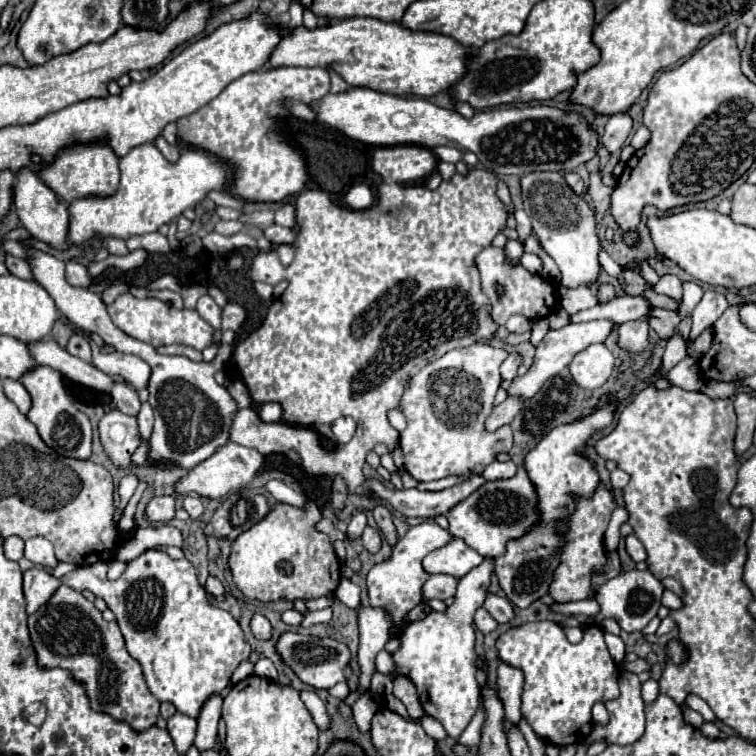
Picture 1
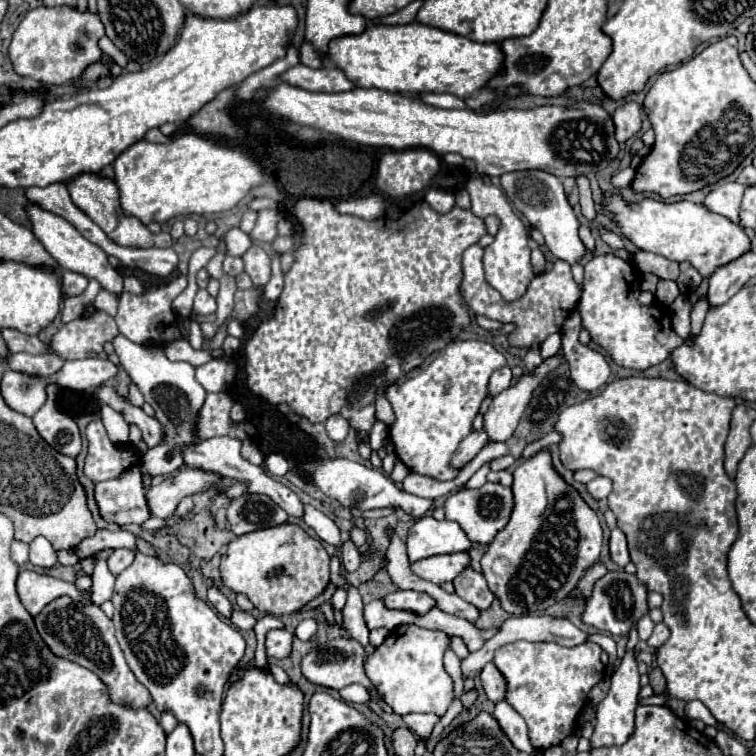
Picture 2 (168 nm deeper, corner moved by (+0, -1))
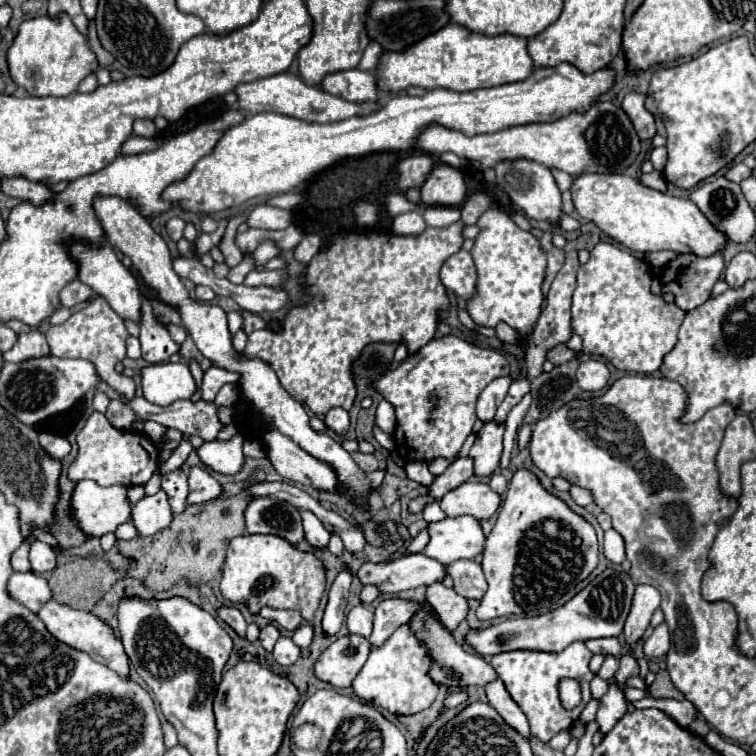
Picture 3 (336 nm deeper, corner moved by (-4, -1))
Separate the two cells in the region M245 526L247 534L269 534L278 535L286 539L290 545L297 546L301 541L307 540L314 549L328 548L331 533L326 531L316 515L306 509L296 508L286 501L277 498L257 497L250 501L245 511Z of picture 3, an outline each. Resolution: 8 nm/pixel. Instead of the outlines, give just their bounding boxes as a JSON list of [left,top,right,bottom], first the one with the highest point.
[[245,496,305,546],[299,509,331,549]]

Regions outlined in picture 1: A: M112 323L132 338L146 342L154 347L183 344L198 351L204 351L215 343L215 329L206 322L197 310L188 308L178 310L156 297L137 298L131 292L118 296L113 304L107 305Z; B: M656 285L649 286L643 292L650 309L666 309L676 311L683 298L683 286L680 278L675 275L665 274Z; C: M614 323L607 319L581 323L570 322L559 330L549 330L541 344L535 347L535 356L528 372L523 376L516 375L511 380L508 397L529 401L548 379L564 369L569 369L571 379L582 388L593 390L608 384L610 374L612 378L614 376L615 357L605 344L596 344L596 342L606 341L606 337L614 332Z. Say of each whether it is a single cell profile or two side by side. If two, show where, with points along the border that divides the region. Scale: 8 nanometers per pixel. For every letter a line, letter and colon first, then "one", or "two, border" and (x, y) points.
A: one
B: two, border (652, 286), (658, 293), (665, 294), (679, 302)
C: two, border (595, 344), (592, 343), (579, 351), (571, 359), (567, 368)

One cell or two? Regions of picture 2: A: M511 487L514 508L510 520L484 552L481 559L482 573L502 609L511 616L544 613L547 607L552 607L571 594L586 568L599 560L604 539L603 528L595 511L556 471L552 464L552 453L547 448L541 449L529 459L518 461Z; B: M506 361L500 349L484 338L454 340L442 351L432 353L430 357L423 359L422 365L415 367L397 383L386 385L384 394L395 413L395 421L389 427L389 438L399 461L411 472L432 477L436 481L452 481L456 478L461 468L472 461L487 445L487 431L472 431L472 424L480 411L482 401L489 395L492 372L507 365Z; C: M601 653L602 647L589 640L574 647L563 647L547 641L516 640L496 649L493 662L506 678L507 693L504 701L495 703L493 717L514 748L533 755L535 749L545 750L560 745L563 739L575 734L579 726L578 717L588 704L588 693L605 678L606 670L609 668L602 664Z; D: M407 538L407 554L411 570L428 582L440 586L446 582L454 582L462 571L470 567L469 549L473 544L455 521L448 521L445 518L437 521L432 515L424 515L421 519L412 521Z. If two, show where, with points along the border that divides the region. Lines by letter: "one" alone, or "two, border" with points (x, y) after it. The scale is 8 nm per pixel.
A: one
B: two, border (471, 430), (459, 443), (450, 460), (452, 465), (460, 468)
C: two, border (505, 699), (523, 719), (529, 741), (535, 748)
D: two, border (468, 551), (460, 550), (452, 553), (425, 556), (411, 564)

